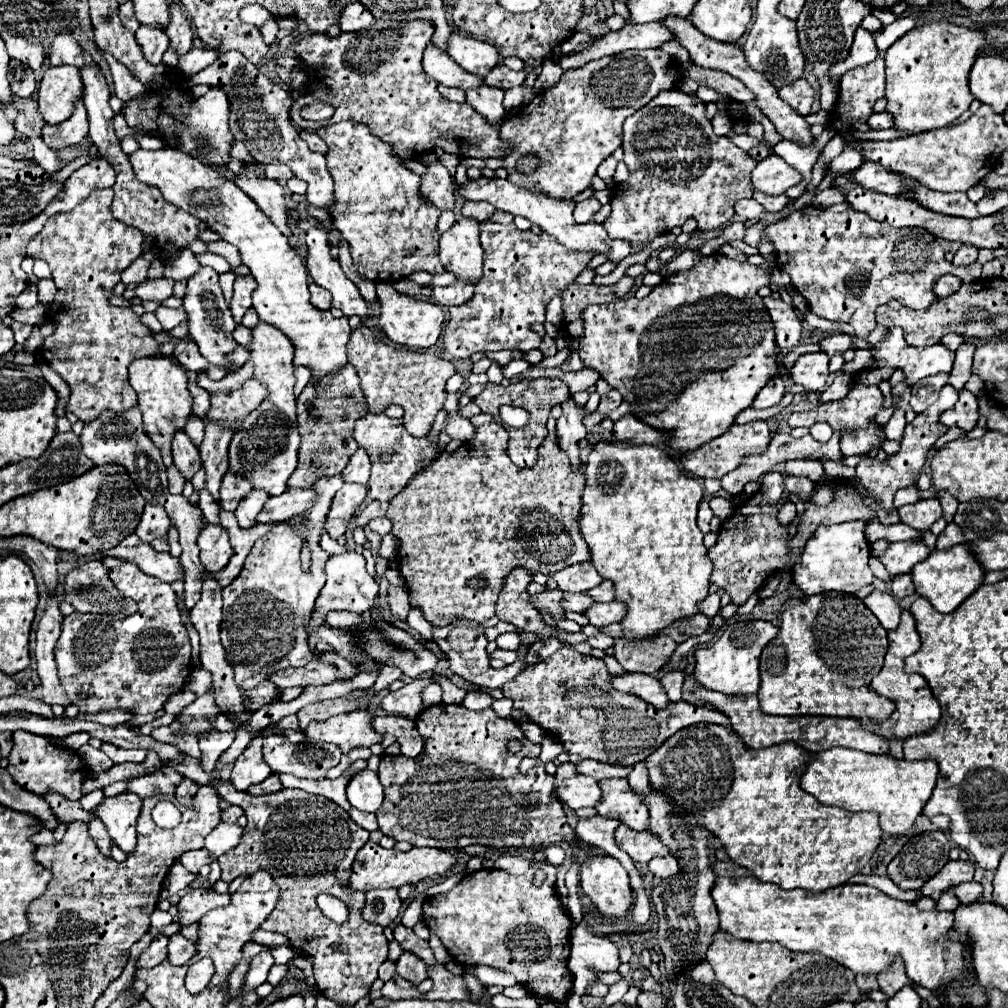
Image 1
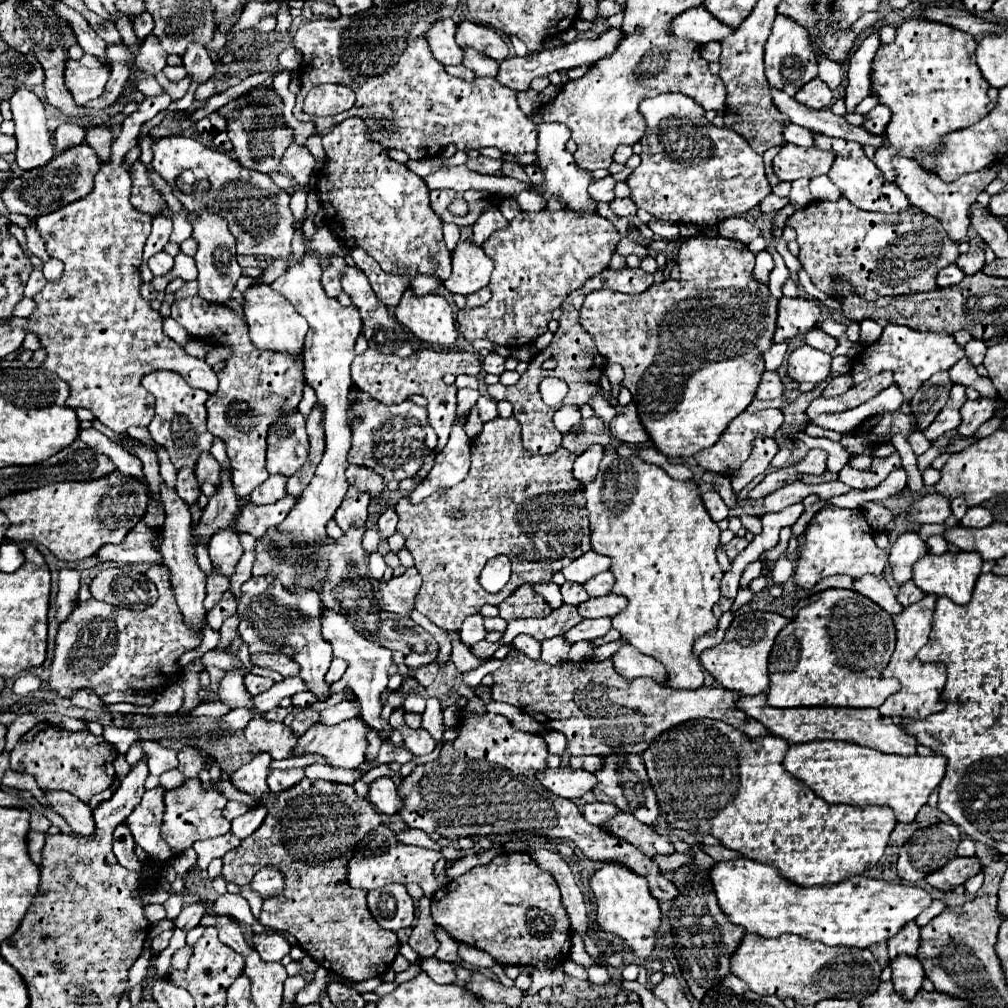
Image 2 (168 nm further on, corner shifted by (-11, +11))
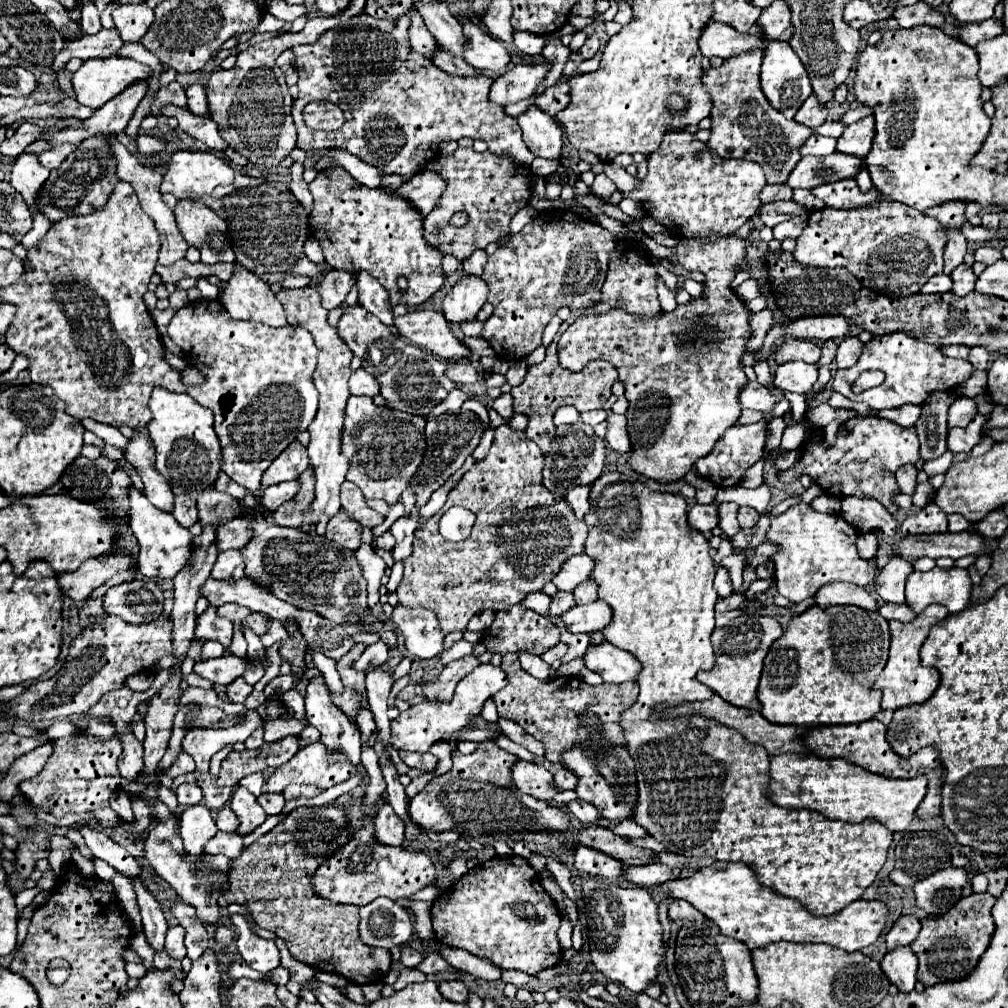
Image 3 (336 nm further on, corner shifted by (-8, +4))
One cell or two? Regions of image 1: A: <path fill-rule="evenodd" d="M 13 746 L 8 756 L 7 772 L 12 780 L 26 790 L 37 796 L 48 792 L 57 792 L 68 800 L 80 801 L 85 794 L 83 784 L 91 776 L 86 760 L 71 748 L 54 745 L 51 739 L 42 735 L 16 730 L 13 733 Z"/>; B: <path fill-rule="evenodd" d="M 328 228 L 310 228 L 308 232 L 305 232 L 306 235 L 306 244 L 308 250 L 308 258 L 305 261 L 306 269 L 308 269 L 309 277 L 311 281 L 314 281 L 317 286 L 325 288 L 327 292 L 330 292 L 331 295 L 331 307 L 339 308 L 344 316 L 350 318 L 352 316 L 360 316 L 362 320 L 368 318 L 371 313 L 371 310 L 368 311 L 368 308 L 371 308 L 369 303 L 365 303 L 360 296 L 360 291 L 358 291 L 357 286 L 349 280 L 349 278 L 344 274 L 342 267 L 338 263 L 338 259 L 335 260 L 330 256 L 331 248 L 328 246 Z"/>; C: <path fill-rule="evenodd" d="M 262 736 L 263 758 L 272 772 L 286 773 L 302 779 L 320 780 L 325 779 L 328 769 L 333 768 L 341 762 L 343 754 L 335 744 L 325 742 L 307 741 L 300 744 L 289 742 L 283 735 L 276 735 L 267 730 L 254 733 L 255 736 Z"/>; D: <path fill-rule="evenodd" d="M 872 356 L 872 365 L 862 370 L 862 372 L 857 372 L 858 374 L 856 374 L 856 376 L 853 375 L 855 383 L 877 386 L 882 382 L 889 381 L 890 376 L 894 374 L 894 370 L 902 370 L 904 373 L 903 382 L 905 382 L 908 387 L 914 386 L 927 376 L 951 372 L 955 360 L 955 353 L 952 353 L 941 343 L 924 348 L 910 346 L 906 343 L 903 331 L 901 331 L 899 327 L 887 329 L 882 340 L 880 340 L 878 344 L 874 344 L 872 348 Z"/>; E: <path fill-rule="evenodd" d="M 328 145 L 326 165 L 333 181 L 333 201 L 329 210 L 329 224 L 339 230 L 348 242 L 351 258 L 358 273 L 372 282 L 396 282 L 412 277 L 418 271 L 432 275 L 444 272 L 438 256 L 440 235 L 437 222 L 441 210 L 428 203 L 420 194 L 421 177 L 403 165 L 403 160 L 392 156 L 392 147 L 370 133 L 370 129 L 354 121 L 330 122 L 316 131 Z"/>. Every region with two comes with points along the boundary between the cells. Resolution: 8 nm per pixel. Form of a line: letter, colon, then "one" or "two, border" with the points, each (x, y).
A: one
B: one
C: one
D: one
E: one

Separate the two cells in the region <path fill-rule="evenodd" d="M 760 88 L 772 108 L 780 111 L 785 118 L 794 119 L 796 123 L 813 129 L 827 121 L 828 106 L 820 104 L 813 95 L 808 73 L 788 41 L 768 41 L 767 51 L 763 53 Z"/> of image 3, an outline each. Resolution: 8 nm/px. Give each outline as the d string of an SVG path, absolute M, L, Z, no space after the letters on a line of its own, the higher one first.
M768 41L767 51L763 53L760 88L772 108L780 111L785 118L789 119L793 119L804 101L813 95L808 73L788 41Z
M811 95L801 105L800 110L796 111L793 119L796 120L796 123L805 127L817 129L827 121L828 111L828 106L820 104L816 96Z

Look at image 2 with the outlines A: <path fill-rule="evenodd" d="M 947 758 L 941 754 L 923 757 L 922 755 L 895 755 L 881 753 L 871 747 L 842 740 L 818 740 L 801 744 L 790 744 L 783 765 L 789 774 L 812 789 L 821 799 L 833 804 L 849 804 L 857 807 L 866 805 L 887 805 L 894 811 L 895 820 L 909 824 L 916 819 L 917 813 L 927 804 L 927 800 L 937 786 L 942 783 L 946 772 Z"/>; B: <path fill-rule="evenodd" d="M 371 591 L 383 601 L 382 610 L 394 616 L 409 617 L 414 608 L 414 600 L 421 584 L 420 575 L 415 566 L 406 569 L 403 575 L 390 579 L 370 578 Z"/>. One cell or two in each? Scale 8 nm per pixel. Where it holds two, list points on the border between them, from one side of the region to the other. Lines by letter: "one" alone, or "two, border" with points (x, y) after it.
A: one
B: one

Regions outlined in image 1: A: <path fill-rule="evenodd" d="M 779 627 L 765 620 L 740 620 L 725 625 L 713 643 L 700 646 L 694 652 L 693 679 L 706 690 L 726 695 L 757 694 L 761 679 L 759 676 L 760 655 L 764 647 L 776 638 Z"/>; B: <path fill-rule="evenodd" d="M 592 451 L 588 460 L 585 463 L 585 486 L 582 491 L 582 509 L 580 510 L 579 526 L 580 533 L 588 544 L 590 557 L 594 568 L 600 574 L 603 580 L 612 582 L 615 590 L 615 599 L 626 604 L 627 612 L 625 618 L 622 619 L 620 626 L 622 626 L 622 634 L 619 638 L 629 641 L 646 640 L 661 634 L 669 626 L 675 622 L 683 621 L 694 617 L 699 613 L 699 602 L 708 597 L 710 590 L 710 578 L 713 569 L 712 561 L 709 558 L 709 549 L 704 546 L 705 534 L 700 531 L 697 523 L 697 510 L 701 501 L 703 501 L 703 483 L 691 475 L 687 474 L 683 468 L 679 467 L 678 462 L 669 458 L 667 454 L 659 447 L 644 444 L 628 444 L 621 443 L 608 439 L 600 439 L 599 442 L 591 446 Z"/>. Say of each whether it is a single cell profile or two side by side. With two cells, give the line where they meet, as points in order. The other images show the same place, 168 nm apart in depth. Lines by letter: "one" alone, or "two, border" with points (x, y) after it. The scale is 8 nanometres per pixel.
A: one
B: one

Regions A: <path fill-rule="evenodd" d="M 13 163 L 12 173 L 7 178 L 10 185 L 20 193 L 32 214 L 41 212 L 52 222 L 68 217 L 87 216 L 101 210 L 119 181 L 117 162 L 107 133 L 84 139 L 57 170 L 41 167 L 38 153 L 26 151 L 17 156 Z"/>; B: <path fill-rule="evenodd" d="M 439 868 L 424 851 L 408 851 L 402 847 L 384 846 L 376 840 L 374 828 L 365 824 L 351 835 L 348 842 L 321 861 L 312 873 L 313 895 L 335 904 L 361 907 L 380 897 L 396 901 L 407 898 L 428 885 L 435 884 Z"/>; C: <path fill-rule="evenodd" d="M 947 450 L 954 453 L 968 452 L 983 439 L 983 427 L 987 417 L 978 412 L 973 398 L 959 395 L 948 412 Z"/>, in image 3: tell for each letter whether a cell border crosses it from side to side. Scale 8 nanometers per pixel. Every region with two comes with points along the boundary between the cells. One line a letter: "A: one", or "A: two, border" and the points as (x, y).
A: two, border (51, 170), (37, 196), (36, 204), (40, 211)
B: one
C: two, border (979, 413), (965, 427), (952, 426), (949, 428)

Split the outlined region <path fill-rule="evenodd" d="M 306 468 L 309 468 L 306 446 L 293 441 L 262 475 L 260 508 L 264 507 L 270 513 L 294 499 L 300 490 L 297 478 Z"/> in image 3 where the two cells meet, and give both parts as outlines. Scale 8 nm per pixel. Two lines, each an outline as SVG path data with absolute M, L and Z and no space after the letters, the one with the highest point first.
M293 441L266 469L261 478L261 489L273 484L297 480L306 468L309 468L306 446L301 442Z
M297 480L273 484L268 488L260 489L260 508L266 508L267 513L275 511L282 504L294 499L300 490L300 483Z

